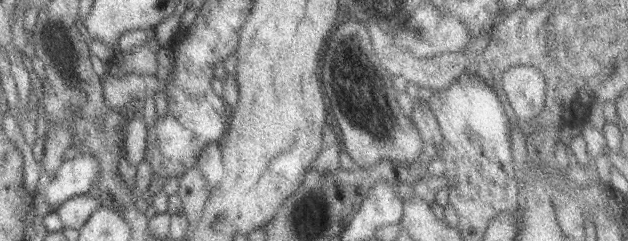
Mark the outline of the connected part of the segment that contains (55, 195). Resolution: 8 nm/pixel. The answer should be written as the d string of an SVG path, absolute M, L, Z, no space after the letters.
M78 153L73 159L62 160L58 165L58 169L54 169L52 173L40 175L34 193L38 194L50 206L52 212L55 212L56 208L60 207L64 201L81 194L87 194L98 179L99 171L98 162L90 154Z

